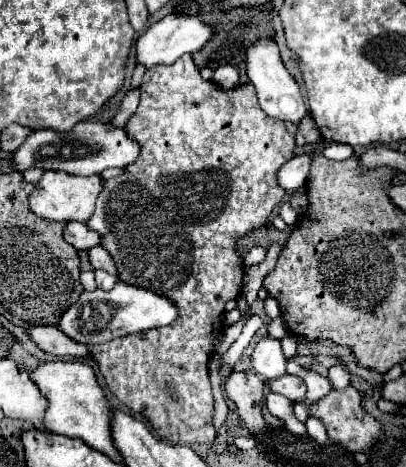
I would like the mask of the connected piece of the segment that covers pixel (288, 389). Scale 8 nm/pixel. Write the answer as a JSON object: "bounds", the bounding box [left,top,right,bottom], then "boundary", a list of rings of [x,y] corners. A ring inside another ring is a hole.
{"bounds":[269,375,307,403],"boundary":[[[283,375],[281,379],[275,379],[269,383],[271,391],[273,393],[279,393],[283,397],[287,397],[289,401],[293,403],[299,403],[305,399],[305,393],[307,393],[307,387],[305,387],[305,381],[297,375]]]}

